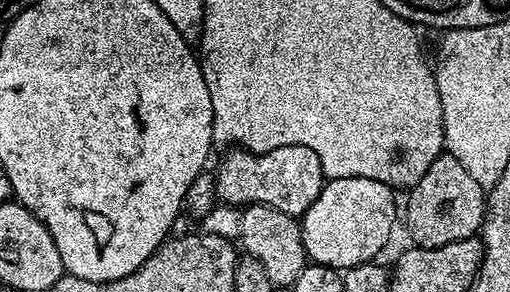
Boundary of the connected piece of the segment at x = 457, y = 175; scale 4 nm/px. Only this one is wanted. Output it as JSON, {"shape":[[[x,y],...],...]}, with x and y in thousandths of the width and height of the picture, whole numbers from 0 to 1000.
{"shape":[[[875,524],[861,531],[849,565],[841,565],[841,592],[818,620],[814,640],[804,644],[798,682],[798,791],[806,801],[804,829],[816,846],[863,846],[880,839],[888,825],[922,818],[945,781],[951,719],[951,644],[935,634],[920,589],[906,572],[896,538]]]}

